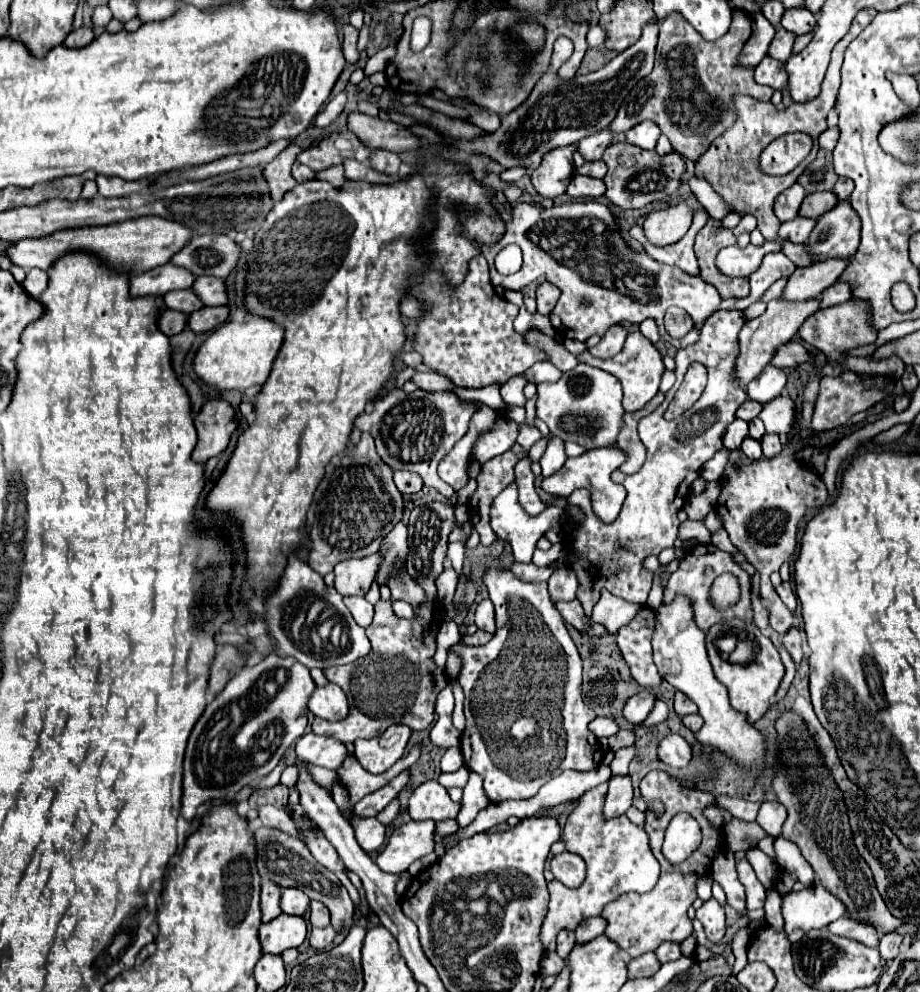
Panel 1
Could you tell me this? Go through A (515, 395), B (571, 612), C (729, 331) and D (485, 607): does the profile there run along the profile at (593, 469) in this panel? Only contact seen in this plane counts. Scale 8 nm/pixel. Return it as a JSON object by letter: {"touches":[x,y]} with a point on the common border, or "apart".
{"A":"apart","B":"apart","C":{"touches":[592,505]},"D":"apart"}

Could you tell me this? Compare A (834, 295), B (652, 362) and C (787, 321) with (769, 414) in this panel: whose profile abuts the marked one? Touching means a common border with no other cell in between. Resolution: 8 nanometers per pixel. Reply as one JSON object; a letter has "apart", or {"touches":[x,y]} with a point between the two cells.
{"A":"apart","B":"apart","C":"apart"}

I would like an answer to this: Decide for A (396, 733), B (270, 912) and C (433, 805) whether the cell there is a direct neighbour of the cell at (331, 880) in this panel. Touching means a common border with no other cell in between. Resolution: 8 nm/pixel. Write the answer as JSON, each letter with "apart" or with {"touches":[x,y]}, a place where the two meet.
{"A":"apart","B":{"touches":[272,881]},"C":"apart"}

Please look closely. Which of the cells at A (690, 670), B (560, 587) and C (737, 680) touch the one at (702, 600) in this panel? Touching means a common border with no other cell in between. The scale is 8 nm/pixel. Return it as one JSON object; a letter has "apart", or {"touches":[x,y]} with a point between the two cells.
{"A":{"touches":[692,609]},"B":"apart","C":{"touches":[728,620]}}

